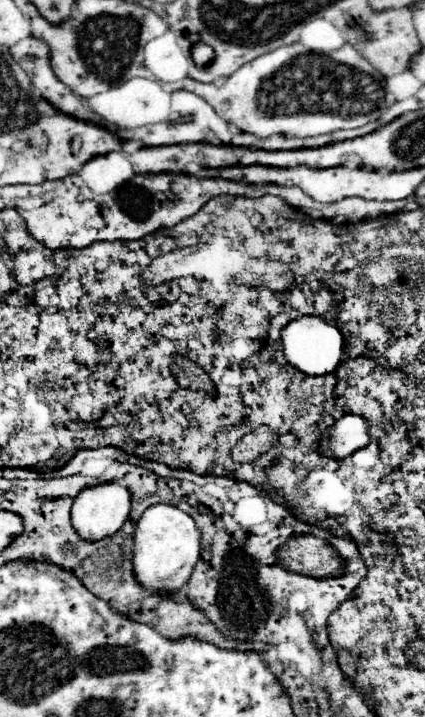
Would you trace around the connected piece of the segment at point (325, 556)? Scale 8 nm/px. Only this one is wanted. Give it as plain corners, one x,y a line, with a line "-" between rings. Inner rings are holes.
293,535
279,551
279,557
289,557
289,569
295,573
303,573
307,577
315,579
329,579
329,577
339,577
345,571
345,561
337,555
335,547
329,545
327,541
315,537
315,535

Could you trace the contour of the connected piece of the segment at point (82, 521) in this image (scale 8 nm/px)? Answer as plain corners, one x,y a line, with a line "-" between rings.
109,481
109,483
99,483
93,487
83,487
79,495
73,499
71,507
71,521
73,527
83,535
87,541
99,541
103,537
109,537
121,529
121,525
127,521
131,511
131,493
127,487

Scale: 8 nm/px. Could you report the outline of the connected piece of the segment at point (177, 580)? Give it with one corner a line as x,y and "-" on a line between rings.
155,503
139,519
135,527
133,571
147,591
179,591
199,561
201,533
191,515
175,505

